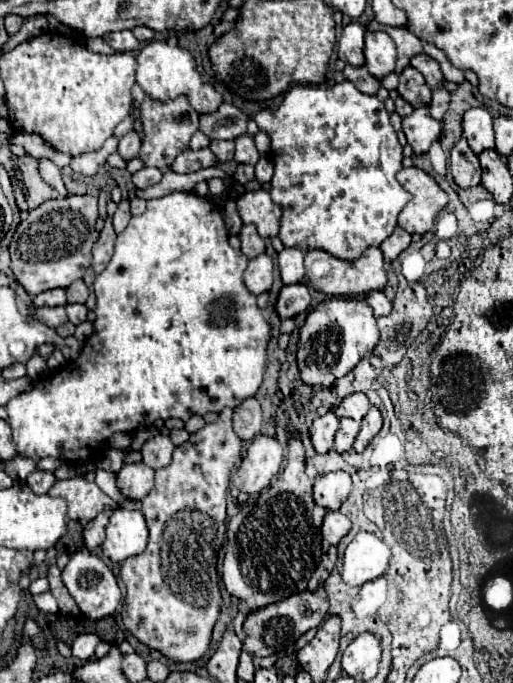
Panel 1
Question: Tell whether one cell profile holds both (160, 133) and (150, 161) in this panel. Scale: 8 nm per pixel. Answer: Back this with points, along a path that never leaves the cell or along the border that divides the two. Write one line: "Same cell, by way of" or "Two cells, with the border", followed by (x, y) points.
Same cell, by way of (160, 147)

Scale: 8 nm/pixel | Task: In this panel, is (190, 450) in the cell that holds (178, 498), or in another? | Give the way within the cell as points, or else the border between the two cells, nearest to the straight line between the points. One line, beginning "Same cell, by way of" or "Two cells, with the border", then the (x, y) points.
Same cell, by way of (176, 474)

